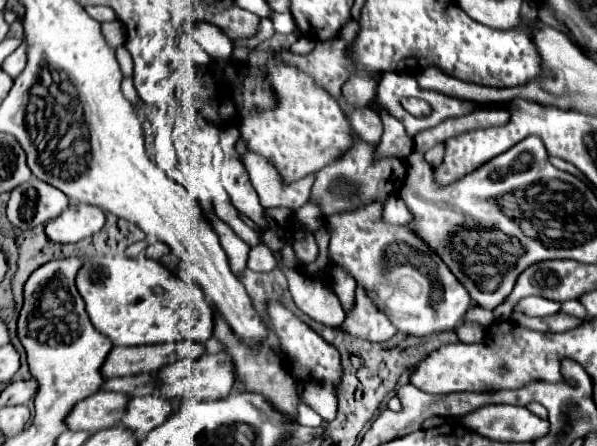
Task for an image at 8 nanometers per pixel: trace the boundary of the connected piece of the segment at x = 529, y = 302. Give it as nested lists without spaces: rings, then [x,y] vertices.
[[[527,296],[523,298],[515,310],[523,312],[525,316],[547,316],[547,314],[555,314],[559,310],[561,304],[541,298],[541,296]]]

